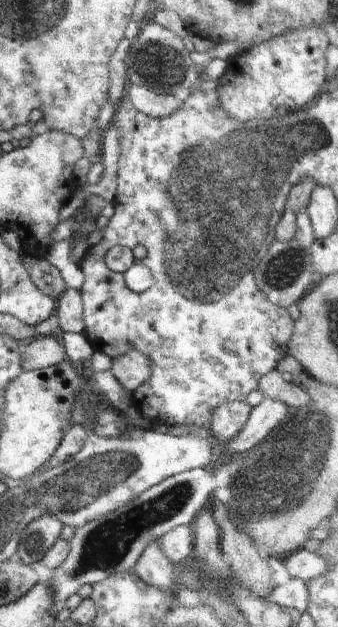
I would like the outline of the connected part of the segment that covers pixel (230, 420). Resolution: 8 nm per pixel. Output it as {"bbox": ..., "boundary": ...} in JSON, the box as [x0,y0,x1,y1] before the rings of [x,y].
{"bbox":[208,401,251,444],"boundary":[[[230,401],[216,407],[208,431],[225,444],[234,439],[248,421],[251,406],[243,401]]]}

